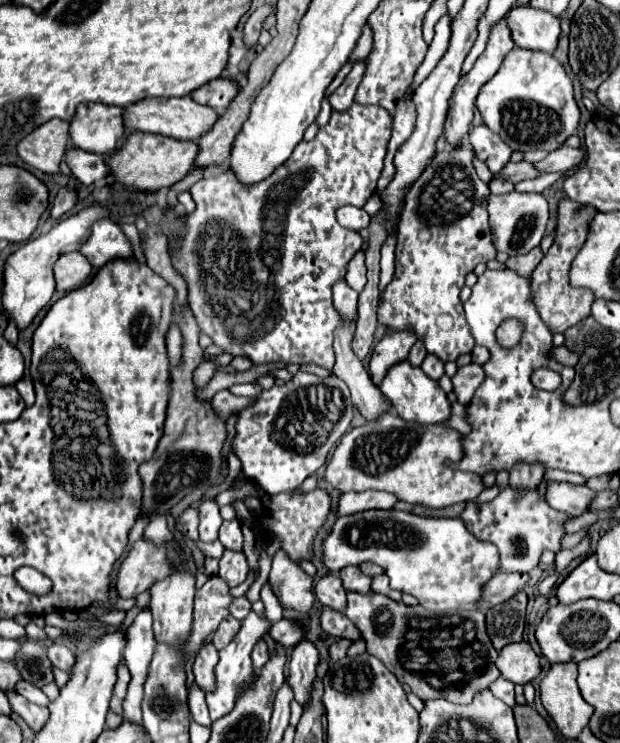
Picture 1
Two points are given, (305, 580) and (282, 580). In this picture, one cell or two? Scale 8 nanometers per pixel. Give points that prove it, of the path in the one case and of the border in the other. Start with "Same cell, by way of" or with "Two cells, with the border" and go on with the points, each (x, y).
Same cell, by way of (293, 584)

